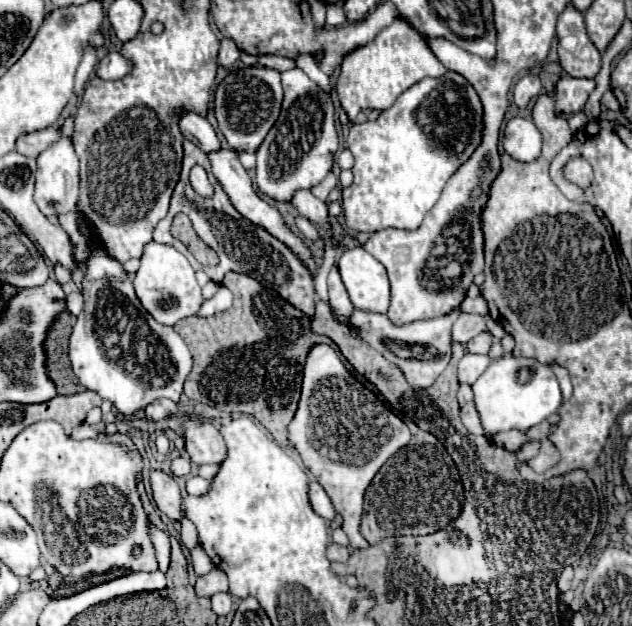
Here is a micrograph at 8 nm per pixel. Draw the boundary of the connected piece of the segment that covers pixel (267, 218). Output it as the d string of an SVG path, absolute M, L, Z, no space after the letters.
M222 149L222 153L210 153L208 157L210 157L212 171L214 171L216 179L220 181L222 189L228 193L228 197L230 197L232 205L238 209L238 213L240 213L242 217L246 217L250 223L254 223L254 225L266 229L266 231L268 231L270 235L274 235L278 241L282 241L282 243L284 243L284 245L286 245L286 247L288 247L288 249L290 249L290 251L292 251L292 253L294 253L294 255L296 255L296 257L306 265L306 269L308 269L312 275L316 275L318 265L316 265L316 261L314 261L312 251L308 249L308 245L306 245L298 235L294 235L294 233L290 231L290 227L286 225L282 213L280 213L274 205L266 203L264 199L260 199L260 197L256 195L256 191L254 191L254 187L252 187L252 179L250 179L250 175L246 173L246 169L240 165L238 155L236 155L234 151Z

